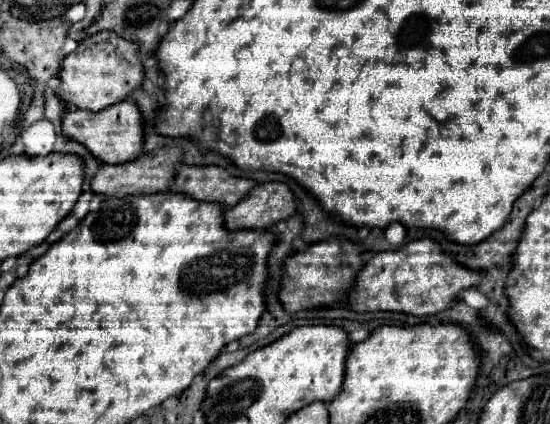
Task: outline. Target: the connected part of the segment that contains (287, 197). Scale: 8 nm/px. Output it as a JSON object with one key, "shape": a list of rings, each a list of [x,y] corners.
{"shape":[[[261,183],[253,187],[235,207],[229,207],[223,211],[223,225],[229,231],[237,229],[269,229],[277,221],[283,221],[295,213],[297,205],[293,199],[293,193],[285,183]]]}

